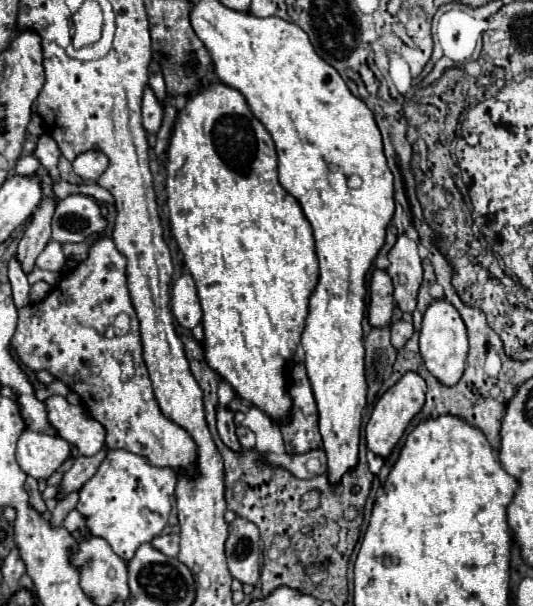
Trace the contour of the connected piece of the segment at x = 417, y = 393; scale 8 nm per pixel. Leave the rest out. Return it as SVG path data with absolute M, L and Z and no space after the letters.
M407 372L393 388L389 388L375 404L373 408L373 414L371 414L371 420L367 424L367 448L381 456L381 458L387 458L393 448L397 446L397 442L401 440L405 428L409 426L409 422L421 412L423 404L425 404L425 380L415 374L415 372Z

